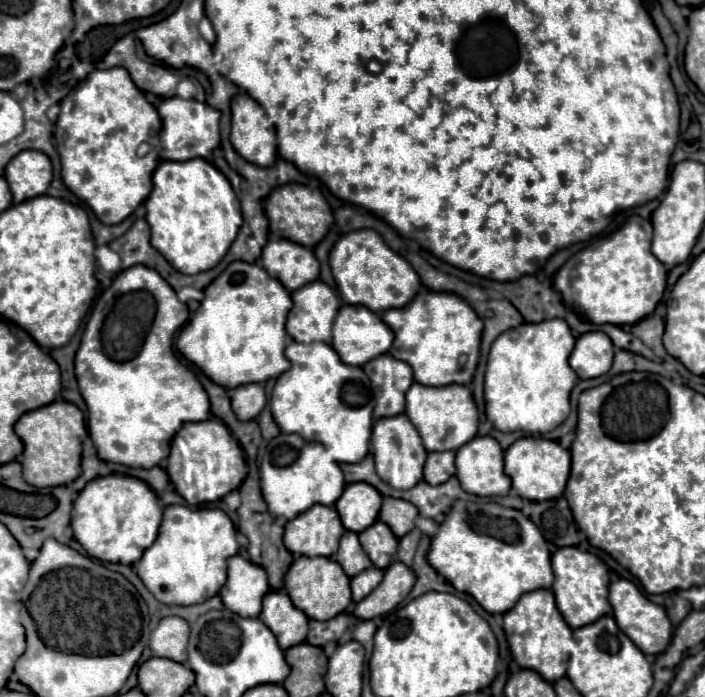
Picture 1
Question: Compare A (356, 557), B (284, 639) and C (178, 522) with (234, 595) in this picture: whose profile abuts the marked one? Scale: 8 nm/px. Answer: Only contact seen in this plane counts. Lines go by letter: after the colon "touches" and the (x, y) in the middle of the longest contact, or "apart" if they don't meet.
A: apart
B: touches (261, 602)
C: touches (227, 571)

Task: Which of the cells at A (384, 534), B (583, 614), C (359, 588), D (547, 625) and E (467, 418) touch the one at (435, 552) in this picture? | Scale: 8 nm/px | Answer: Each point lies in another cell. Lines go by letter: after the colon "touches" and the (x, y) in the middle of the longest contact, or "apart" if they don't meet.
A: apart
B: touches (553, 574)
C: apart
D: touches (524, 593)
E: apart

